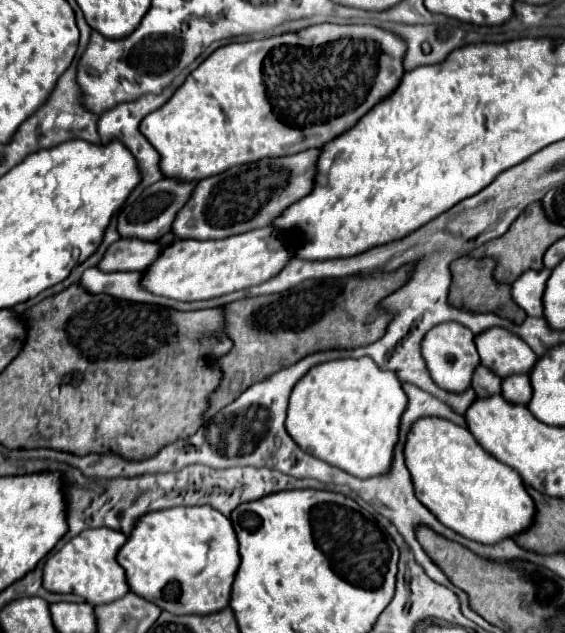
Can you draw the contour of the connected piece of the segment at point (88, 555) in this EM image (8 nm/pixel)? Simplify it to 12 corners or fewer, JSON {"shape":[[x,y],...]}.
{"shape":[[108,527],[72,537],[44,565],[44,587],[92,605],[130,591]]}

